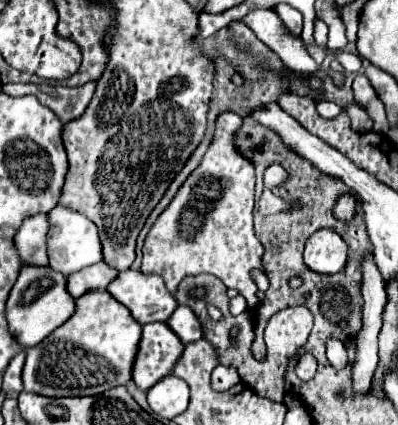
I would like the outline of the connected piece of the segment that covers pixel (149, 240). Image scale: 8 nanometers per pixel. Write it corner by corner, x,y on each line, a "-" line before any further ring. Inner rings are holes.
223,112
217,116
213,140
205,156
177,190
171,204
159,214
145,238
141,272
159,274
171,294
175,294
177,284
185,276
207,272
217,276
225,286
239,290
253,308
257,304
257,286
249,272
251,268
261,268
263,246
253,232
255,168
233,144
239,126
241,116
235,112

